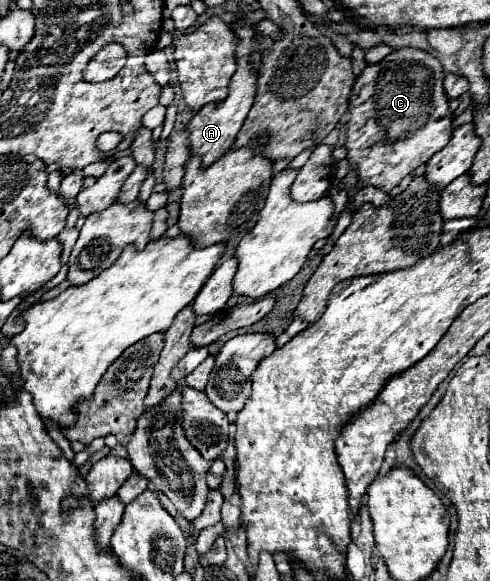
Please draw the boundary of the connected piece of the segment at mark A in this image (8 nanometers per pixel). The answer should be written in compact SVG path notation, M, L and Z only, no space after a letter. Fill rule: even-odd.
M241 26L241 28L233 28L235 34L241 38L241 44L237 48L237 72L231 76L231 84L229 84L229 94L223 102L219 104L211 104L211 106L203 106L185 126L187 130L187 144L189 144L189 152L191 156L203 156L203 168L209 168L215 160L221 158L221 154L227 154L235 142L237 132L241 130L251 106L253 106L253 98L255 98L255 82L257 82L257 70L253 70L253 66L249 64L249 54L251 54L251 38L253 38L253 28L251 26Z

